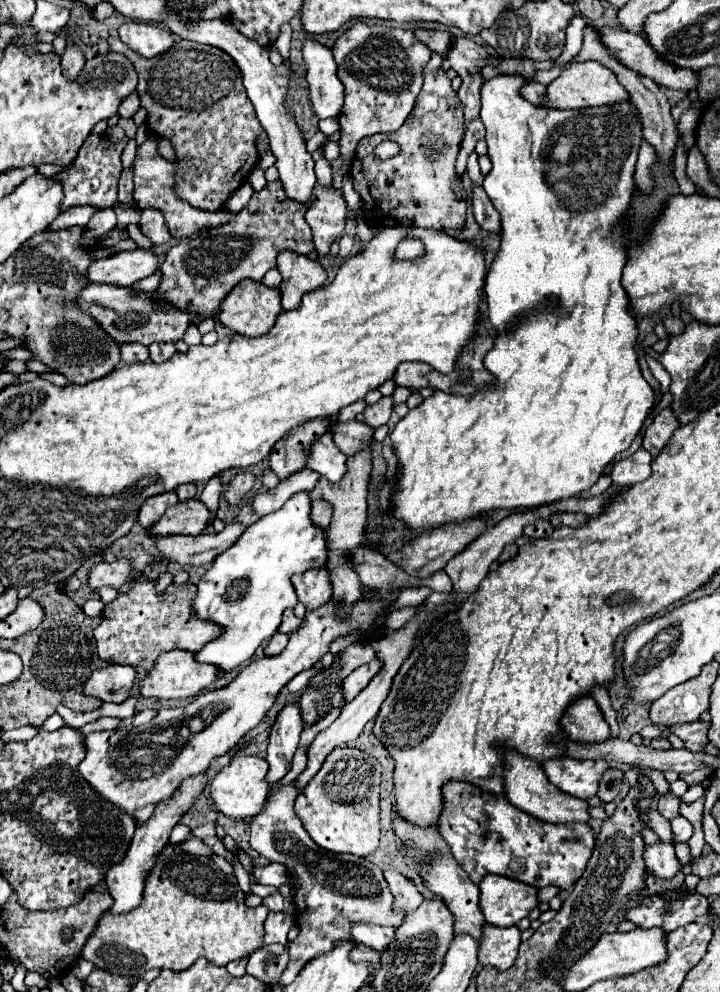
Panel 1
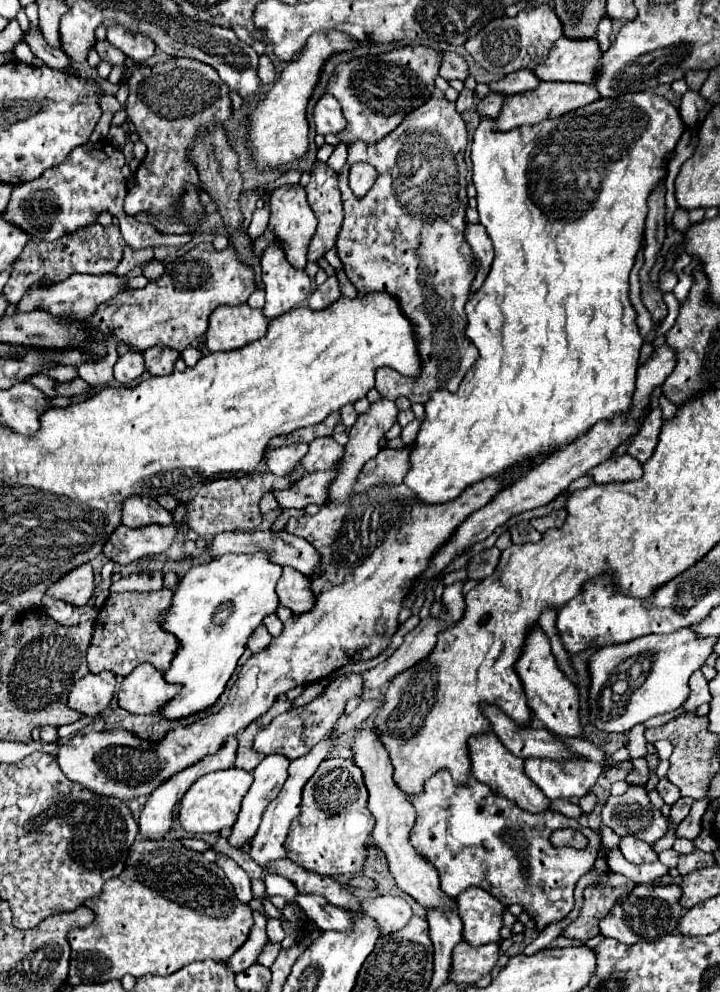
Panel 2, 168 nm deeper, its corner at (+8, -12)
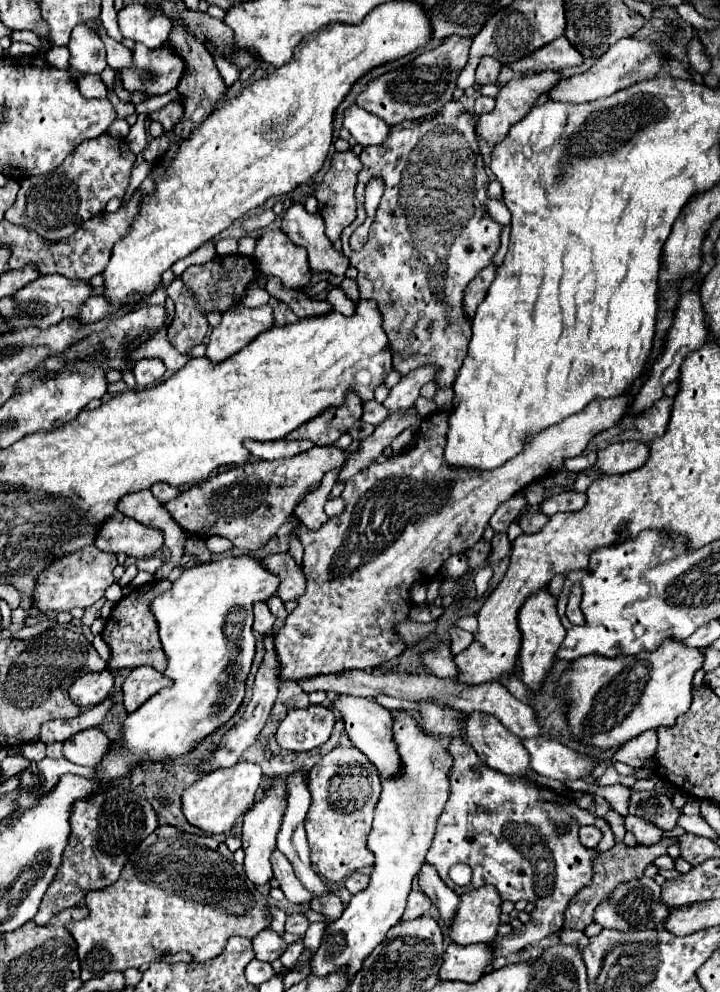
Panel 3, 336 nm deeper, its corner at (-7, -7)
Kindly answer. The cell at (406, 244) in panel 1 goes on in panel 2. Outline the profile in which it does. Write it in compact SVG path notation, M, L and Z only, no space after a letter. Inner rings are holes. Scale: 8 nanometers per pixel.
M435 90L433 96L415 112L405 116L405 124L379 140L377 144L353 142L349 144L349 156L339 174L341 202L345 210L345 220L341 234L337 238L337 256L345 266L345 274L359 294L367 292L389 292L401 300L401 312L413 320L417 328L417 350L421 356L421 376L403 376L393 368L379 368L375 388L383 398L397 400L399 396L411 402L425 404L429 392L437 388L447 388L457 392L461 378L479 358L477 348L467 338L467 316L465 304L469 300L469 290L473 276L477 272L475 256L465 240L465 210L467 210L467 166L465 166L467 130L461 114L455 110L453 102L447 102L443 92ZM353 162L367 162L375 166L377 180L365 198L357 198L349 188L349 168Z

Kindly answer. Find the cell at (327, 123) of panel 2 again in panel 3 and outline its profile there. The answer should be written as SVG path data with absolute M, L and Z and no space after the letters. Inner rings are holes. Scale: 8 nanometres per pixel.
M356 103L346 109L342 117L342 125L350 131L350 135L360 143L360 145L376 145L382 143L390 131L390 127L378 119L376 115L364 111Z

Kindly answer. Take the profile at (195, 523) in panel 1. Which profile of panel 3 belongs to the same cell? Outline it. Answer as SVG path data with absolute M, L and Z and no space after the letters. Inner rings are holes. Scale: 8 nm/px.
M116 513L104 523L94 545L108 553L126 553L134 559L146 559L164 547L164 535L124 513Z

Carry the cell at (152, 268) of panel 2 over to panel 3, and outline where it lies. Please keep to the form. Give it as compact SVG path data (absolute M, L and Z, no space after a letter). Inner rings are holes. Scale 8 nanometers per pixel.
M176 277L166 287L166 295L176 305L174 321L168 327L168 341L178 353L188 355L190 349L204 343L204 337L208 333L208 321L204 315L200 315L200 309L196 307L192 295L184 291L184 283L180 277Z

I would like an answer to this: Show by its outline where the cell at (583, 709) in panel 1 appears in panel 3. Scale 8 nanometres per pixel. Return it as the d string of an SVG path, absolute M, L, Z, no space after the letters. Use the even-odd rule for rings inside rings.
M548 589L538 591L532 599L528 599L528 603L524 603L524 607L520 609L518 615L518 623L520 623L520 631L522 631L522 651L520 651L520 669L522 669L522 681L534 691L540 693L542 689L542 681L548 677L554 661L556 661L556 651L564 641L564 627L560 623L560 617L556 613L556 599L552 597L552 593Z

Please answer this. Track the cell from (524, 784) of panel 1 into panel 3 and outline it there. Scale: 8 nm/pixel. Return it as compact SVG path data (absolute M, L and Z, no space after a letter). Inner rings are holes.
M484 713L468 715L466 737L470 739L470 745L478 753L480 761L484 761L488 767L494 767L494 769L498 769L502 773L508 773L514 779L530 779L530 775L528 775L530 759L528 759L528 751L524 747L522 739L512 735L496 717L484 715Z

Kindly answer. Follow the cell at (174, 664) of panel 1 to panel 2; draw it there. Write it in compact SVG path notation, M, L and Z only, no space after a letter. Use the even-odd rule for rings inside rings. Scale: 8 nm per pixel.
M141 664L123 678L117 692L117 704L129 714L155 714L161 704L171 700L177 692L181 692L181 686L167 684L157 668Z

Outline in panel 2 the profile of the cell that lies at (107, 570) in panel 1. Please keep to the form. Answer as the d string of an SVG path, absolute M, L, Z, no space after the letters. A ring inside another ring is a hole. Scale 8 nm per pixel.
M81 564L81 568L73 568L67 572L57 584L47 588L47 596L63 600L71 606L85 606L93 596L93 570L91 564Z

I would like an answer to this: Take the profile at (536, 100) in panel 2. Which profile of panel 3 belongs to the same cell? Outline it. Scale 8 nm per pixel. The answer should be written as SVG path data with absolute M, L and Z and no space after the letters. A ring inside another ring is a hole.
M544 71L544 73L534 73L528 77L518 77L518 79L508 81L496 97L494 111L478 117L478 137L486 139L490 145L496 145L500 139L504 139L504 135L508 135L508 129L514 123L518 123L536 105L538 97L548 95L552 91L552 87L556 87L556 83L560 83L560 79L562 79L562 75L558 71Z

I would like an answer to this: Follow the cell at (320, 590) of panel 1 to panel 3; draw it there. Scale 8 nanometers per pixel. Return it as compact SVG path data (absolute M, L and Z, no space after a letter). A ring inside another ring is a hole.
M276 553L266 557L264 563L268 569L272 569L272 573L282 577L280 591L276 593L282 601L294 601L306 593L306 577L290 553Z

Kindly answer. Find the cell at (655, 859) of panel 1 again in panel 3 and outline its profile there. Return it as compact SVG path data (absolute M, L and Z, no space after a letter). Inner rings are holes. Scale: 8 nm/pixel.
M628 815L626 819L626 829L634 833L638 845L656 845L662 839L662 831L658 827L652 827L652 823L646 823L644 819L636 819L634 815Z

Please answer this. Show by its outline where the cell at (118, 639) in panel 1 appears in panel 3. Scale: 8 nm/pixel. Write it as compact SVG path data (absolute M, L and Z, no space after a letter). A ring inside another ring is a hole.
M154 579L142 587L132 589L122 601L114 605L112 615L106 621L106 627L102 631L102 639L110 647L110 661L108 661L110 669L134 669L140 665L150 665L158 671L166 671L168 659L164 655L160 635L158 635L158 623L150 611L150 605L160 593L168 591L170 587L172 587L172 581Z

